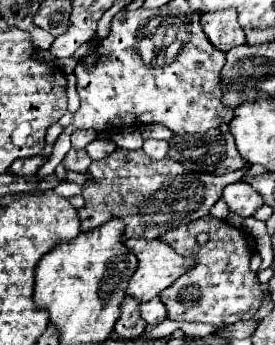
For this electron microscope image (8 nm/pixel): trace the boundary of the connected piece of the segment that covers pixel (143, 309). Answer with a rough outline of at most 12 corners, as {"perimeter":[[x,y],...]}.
{"perimeter":[[158,297],[140,303],[148,325],[158,325],[168,315]]}

